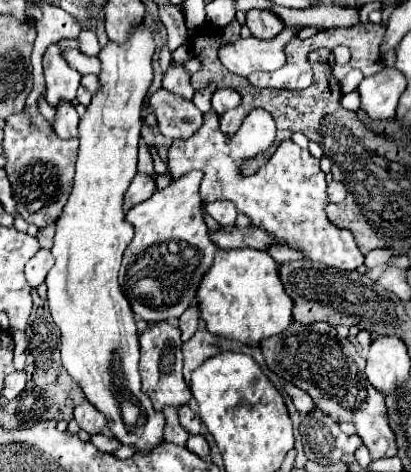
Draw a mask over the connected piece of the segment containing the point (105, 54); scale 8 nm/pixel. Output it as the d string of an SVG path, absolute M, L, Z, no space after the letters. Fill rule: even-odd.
M139 21L131 27L131 33L125 43L109 41L99 51L101 61L101 73L99 73L99 89L93 95L91 105L79 119L79 157L77 157L77 173L75 173L75 185L71 191L71 197L63 209L63 215L57 221L55 231L55 245L51 249L55 257L55 265L47 275L47 287L49 287L49 311L53 317L53 323L61 331L61 361L71 379L81 387L87 401L101 411L107 417L107 425L113 433L113 437L121 445L135 447L135 453L149 453L157 445L163 443L163 425L165 415L161 411L155 411L149 397L141 391L141 377L139 377L139 333L135 327L135 317L131 311L131 305L127 297L121 291L118 282L118 274L122 262L123 251L131 243L133 229L123 221L123 195L131 183L131 179L137 173L137 143L139 133L143 125L143 105L147 101L147 91L153 81L153 53L155 53L155 39L153 31L145 21ZM119 359L119 371L115 371L113 361ZM125 389L129 393L129 399L141 409L141 415L133 427L127 427L121 415L119 395Z

